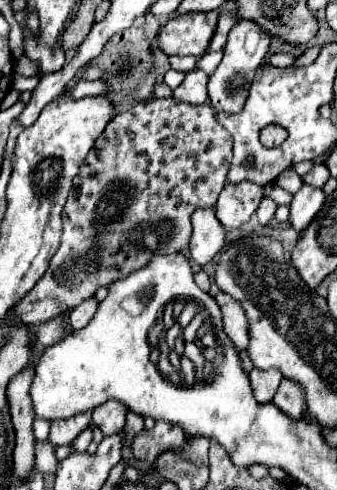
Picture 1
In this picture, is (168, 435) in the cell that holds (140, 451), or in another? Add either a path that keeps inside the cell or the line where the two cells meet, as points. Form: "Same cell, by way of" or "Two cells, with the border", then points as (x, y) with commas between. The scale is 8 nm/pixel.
Same cell, by way of (157, 442)

